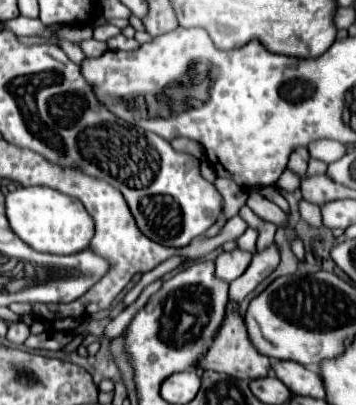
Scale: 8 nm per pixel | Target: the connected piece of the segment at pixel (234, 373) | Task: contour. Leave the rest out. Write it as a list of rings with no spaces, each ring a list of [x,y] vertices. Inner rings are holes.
[[[231,311],[225,315],[213,343],[209,345],[209,349],[203,353],[203,357],[197,361],[195,369],[203,369],[203,371],[217,371],[217,373],[227,373],[231,377],[237,377],[237,379],[245,379],[245,381],[251,381],[251,379],[257,379],[257,377],[267,377],[271,373],[271,361],[261,355],[251,343],[249,343],[249,337],[247,337],[247,331],[243,327],[243,317],[237,313],[237,311]]]

